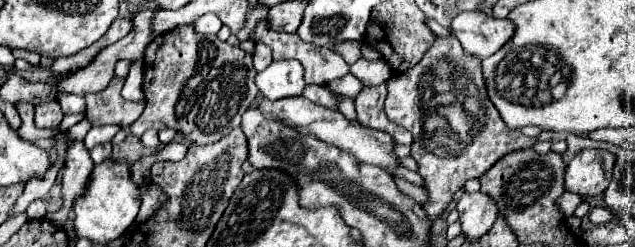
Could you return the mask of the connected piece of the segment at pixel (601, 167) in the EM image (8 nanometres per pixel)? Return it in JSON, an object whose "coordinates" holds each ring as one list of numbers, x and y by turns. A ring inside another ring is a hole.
{"coordinates":[[582,150,566,166,566,192,582,198,602,194,612,178,614,154,606,150]]}

